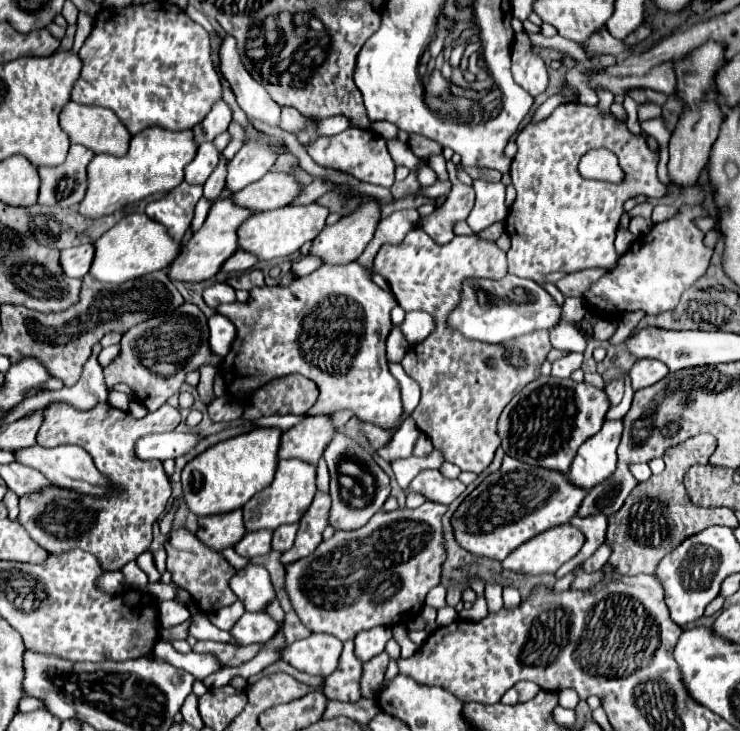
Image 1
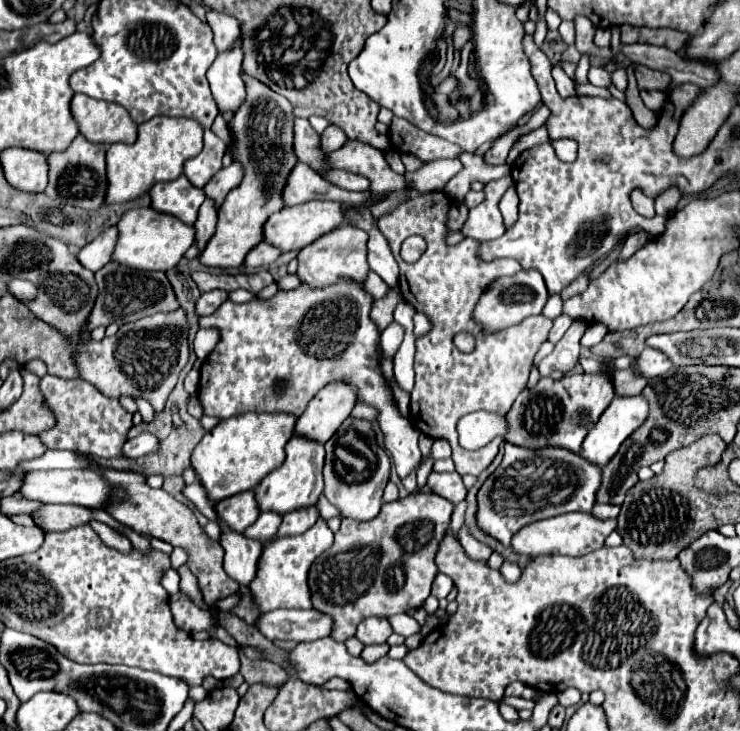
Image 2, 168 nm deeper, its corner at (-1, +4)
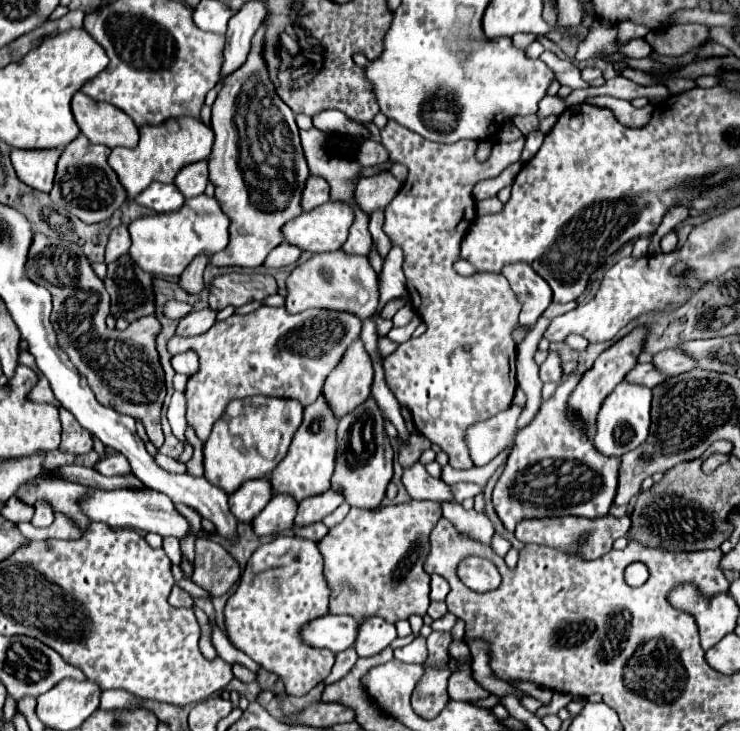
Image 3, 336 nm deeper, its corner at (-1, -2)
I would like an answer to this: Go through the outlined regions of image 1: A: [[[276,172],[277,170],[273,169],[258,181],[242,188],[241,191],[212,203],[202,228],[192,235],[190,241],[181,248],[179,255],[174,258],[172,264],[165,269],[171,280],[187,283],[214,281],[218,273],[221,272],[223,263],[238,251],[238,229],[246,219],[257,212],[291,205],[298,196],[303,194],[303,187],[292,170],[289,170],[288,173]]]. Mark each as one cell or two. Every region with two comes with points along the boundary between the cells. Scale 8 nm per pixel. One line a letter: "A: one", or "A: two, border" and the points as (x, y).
A: two, border (231, 196), (231, 199), (236, 204), (245, 206), (253, 213)

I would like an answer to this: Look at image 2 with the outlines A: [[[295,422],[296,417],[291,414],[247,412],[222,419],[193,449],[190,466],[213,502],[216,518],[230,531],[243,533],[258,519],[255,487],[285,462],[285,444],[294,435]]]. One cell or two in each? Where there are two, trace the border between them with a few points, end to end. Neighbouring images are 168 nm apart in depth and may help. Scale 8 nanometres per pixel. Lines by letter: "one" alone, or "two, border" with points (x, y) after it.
A: two, border (253, 490), (244, 490), (223, 498), (214, 504)

